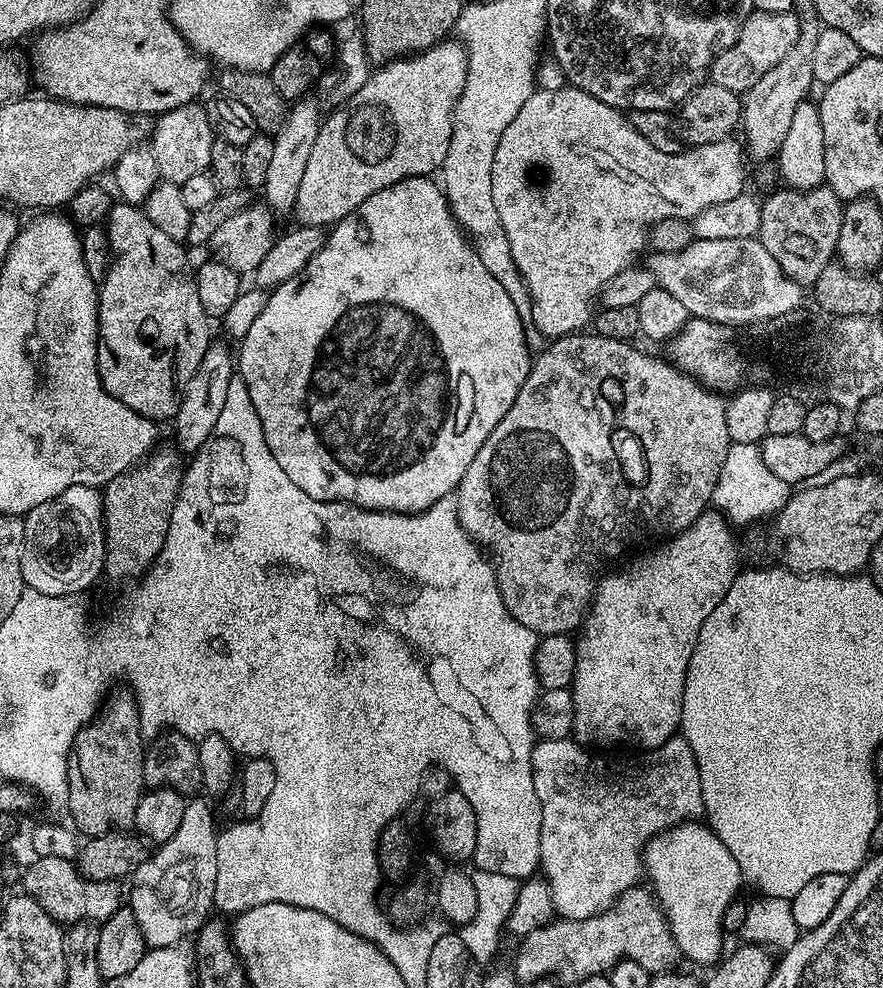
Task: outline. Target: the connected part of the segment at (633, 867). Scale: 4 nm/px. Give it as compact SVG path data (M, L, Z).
M674 734L661 748L649 751L641 760L611 760L608 756L600 756L595 760L587 756L585 749L577 744L575 739L542 740L537 739L532 751L532 773L534 774L534 794L538 794L538 802L542 806L542 834L540 835L540 867L542 879L550 890L552 906L557 917L566 920L581 920L596 916L599 912L606 912L613 902L623 892L637 887L641 883L644 872L644 848L653 836L684 821L692 822L704 816L704 803L702 802L702 786L698 778L698 766L694 758L694 750L690 750L690 742L686 742L683 735Z

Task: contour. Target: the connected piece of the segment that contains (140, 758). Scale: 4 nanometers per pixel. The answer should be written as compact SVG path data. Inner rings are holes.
M123 691L116 697L113 695L96 719L91 720L76 735L72 752L68 755L67 815L72 816L71 823L81 833L84 831L88 838L105 836L111 832L127 833L136 823L138 802L146 791L146 737L140 731L140 711L136 697L131 691Z

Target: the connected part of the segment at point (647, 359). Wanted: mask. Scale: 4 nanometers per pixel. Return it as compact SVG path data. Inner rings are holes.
M588 334L555 337L549 343L552 345L541 356L535 357L526 382L518 390L518 398L514 398L514 406L506 410L502 422L494 426L494 434L490 434L482 450L474 454L474 462L470 462L466 474L462 474L462 482L454 493L458 502L458 518L466 534L480 545L496 571L496 581L502 602L506 602L506 610L540 638L572 634L583 625L607 560L618 559L627 548L632 548L635 544L677 536L704 513L713 503L716 483L722 474L728 447L732 445L730 430L726 430L726 400L721 393L704 387L700 381L681 372L667 359L647 356L642 349L635 348L635 343L595 334L584 335ZM619 440L633 440L640 447L640 456L644 459L644 481L641 484L631 484L624 477L624 468L616 453L616 443Z

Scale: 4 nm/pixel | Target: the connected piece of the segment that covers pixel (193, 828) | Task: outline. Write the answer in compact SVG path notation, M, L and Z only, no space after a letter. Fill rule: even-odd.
M204 798L189 799L174 838L159 845L130 877L130 907L134 918L138 918L138 926L142 926L148 948L179 945L183 941L180 939L187 932L195 933L209 919L208 911L213 911L214 882L218 878L218 827L207 802Z

